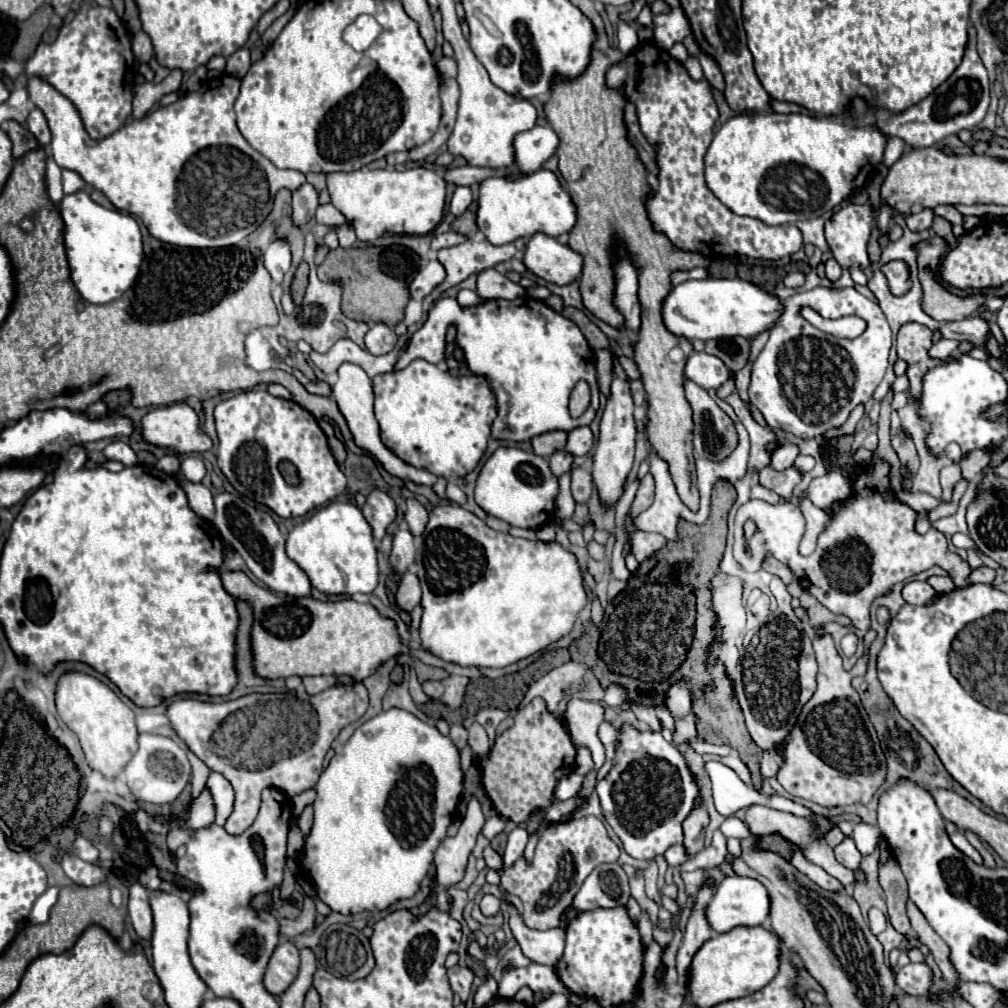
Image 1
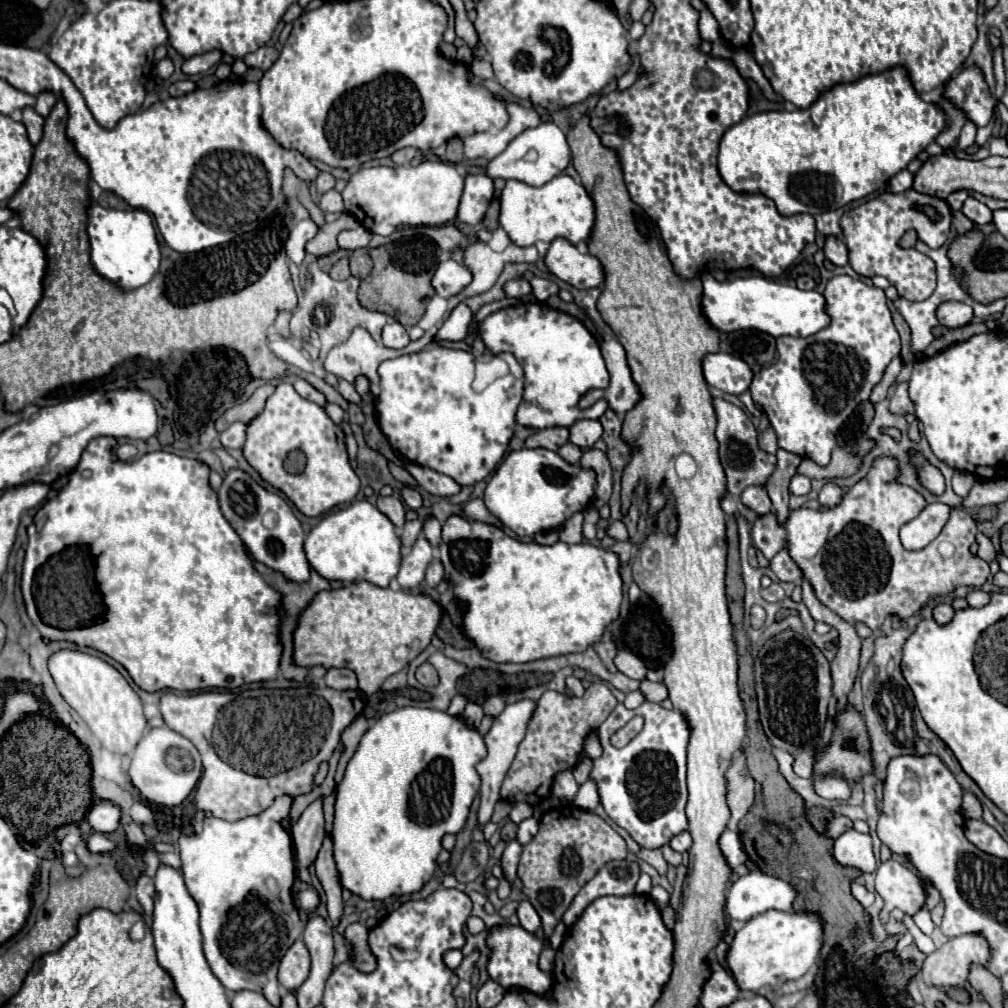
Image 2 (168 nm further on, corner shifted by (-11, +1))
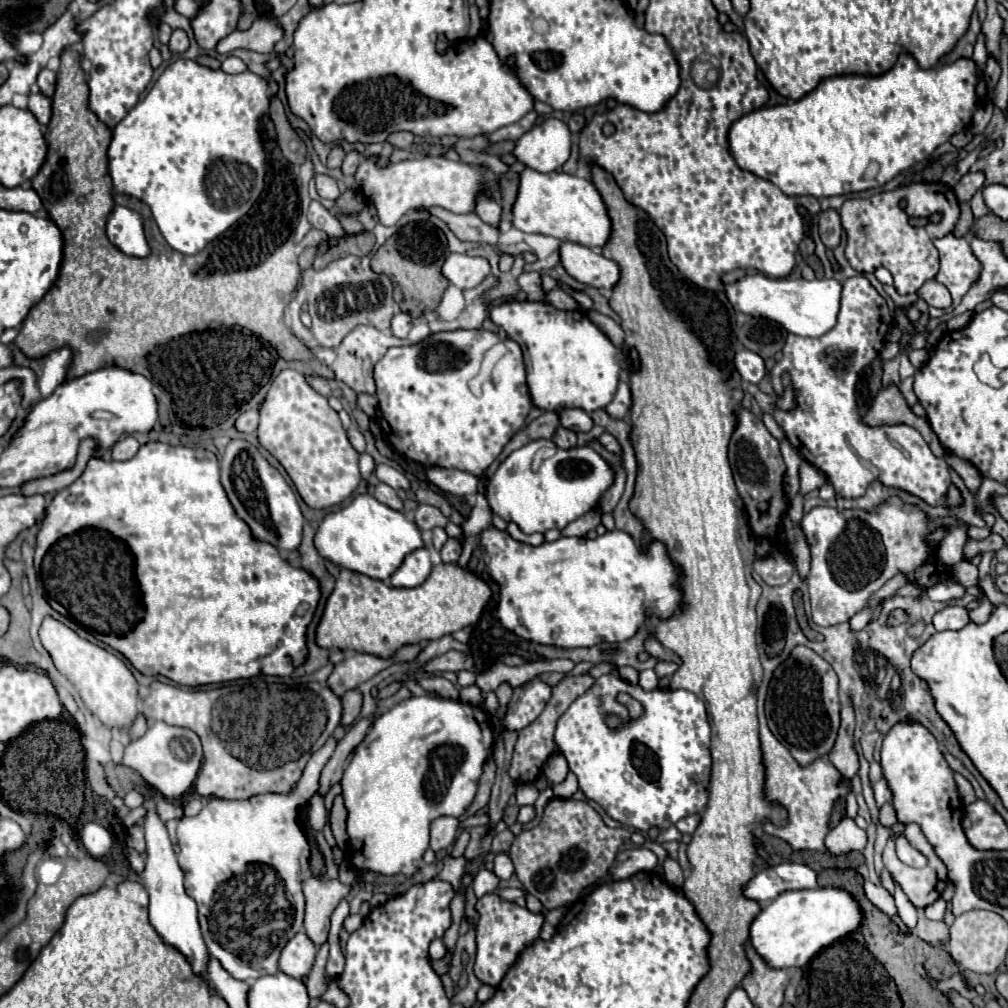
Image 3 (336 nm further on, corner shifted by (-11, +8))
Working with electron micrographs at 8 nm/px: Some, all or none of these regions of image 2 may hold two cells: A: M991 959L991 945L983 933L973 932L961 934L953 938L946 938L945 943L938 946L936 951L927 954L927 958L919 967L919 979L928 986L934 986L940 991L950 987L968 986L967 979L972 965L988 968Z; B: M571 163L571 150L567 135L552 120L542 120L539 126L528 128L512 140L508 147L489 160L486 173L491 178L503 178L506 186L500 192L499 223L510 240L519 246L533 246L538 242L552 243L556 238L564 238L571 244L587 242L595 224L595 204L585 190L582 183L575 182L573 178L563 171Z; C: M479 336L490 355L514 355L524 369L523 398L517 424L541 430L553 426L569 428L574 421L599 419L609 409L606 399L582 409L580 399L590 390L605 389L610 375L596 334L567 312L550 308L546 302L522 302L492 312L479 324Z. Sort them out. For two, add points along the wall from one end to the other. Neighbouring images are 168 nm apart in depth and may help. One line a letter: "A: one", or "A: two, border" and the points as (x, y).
A: one
B: two, border (562, 173), (558, 173), (536, 186), (519, 179), (508, 179), (506, 181)
C: one

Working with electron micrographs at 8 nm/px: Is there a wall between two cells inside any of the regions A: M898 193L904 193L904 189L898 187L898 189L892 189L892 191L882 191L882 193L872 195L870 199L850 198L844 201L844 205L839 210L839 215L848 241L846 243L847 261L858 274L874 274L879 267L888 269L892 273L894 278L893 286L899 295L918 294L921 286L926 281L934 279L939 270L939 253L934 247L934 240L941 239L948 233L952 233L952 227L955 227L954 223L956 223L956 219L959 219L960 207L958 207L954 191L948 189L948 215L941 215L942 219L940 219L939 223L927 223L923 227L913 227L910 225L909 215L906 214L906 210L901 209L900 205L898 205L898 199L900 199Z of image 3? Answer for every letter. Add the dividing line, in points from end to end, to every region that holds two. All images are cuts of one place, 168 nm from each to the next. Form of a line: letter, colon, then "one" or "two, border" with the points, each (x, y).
A: one

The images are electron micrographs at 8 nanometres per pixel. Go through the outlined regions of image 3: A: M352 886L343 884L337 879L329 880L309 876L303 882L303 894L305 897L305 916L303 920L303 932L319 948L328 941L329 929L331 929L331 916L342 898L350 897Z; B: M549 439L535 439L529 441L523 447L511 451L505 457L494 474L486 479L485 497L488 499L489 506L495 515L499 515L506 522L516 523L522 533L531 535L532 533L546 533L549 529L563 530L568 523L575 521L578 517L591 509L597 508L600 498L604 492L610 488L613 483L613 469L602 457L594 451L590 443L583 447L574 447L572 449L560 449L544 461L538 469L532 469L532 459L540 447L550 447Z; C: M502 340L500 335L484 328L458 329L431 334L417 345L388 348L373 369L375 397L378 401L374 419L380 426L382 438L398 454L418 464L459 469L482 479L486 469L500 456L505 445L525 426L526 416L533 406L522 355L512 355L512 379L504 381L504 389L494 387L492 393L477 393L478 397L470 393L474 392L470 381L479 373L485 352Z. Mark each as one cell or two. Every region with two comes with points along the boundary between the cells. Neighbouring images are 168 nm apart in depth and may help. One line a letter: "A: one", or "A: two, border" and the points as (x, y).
A: one
B: one
C: one

